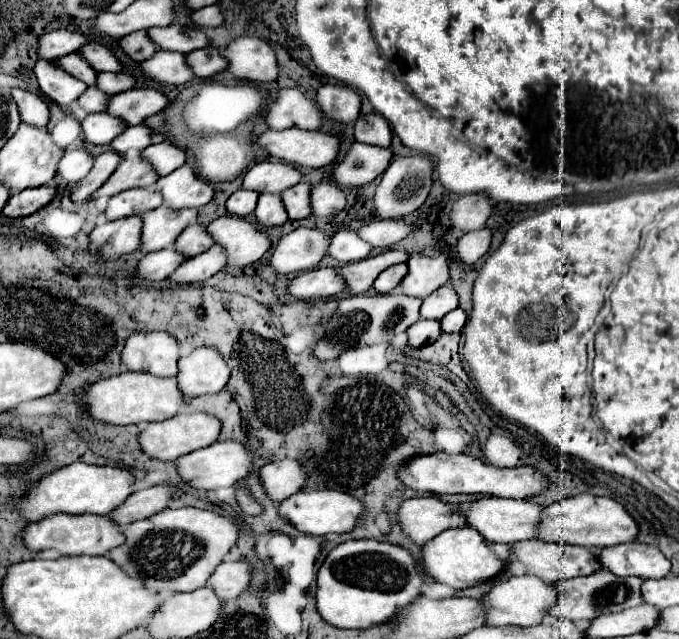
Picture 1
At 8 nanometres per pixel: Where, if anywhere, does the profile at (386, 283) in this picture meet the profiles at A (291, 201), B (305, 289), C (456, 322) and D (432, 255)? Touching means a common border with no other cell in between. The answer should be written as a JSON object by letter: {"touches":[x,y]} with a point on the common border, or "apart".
{"A":"apart","B":"apart","C":"apart","D":{"touches":[405,274]}}

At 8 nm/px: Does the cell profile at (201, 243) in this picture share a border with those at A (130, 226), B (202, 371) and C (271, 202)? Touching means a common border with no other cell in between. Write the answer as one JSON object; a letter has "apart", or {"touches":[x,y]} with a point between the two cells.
{"A":"apart","B":"apart","C":"apart"}

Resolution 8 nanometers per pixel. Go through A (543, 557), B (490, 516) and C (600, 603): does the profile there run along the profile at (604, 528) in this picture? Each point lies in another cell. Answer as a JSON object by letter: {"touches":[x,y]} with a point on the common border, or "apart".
{"A":{"touches":[563,544]},"B":{"touches":[536,522]},"C":"apart"}

